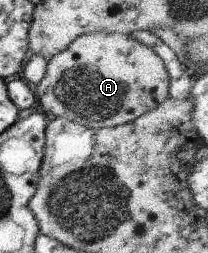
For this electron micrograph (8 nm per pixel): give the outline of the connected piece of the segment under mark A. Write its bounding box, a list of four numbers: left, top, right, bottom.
[36,33,169,128]

